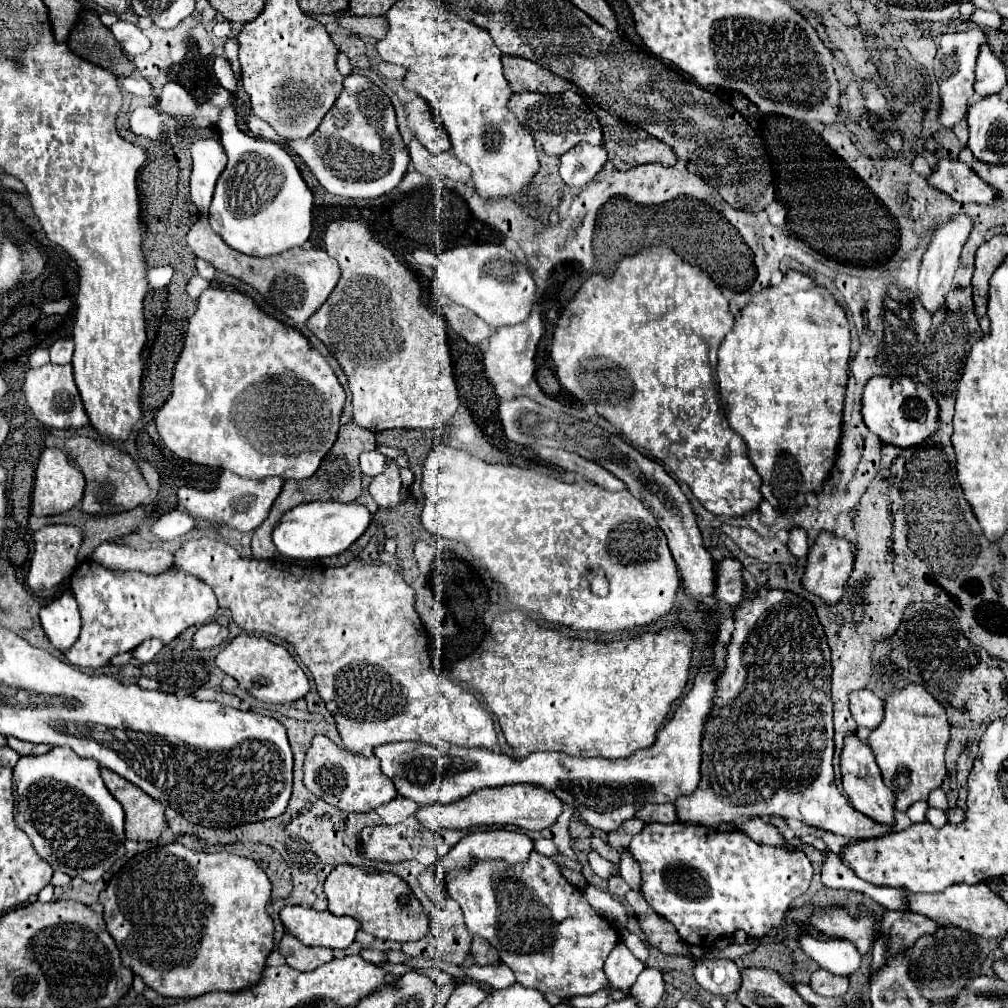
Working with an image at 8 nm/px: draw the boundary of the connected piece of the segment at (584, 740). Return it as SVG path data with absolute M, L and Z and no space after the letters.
M513 610L497 616L479 648L444 672L449 674L449 680L461 684L483 702L494 726L499 718L498 723L515 758L525 758L531 752L565 752L583 758L627 758L655 742L655 734L665 722L671 704L681 696L687 684L689 664L691 634L683 628L661 630L659 634L645 632L639 638L627 640L589 642L571 640L557 630L537 626L535 620Z

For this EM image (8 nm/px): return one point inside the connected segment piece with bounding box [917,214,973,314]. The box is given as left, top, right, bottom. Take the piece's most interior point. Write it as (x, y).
(939, 263)

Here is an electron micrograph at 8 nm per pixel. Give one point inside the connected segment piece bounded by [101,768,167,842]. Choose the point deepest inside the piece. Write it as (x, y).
(144, 820)

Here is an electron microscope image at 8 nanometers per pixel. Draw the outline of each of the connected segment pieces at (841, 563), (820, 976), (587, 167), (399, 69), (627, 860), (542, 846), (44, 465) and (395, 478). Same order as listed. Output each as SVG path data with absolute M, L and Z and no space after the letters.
M821 532L817 542L811 546L807 556L807 566L803 574L803 588L815 596L819 596L827 606L833 606L843 596L843 586L849 580L849 574L853 570L853 546L845 538L837 538L831 532Z
M817 970L811 974L809 986L813 988L813 992L817 992L821 996L843 996L849 988L849 978L835 976L825 970Z
M577 144L559 158L559 174L567 186L581 188L595 178L605 162L607 152L603 146Z
M383 62L381 64L381 72L387 80L403 80L405 74L407 74L407 68L403 66L397 66L397 64L389 64L389 62Z
M623 856L623 868L619 868L619 870L621 870L623 880L625 880L633 890L639 890L639 888L641 888L641 874L639 874L637 862L635 862L631 856Z
M540 838L534 842L534 849L540 854L547 857L551 857L558 852L558 849L554 842L545 838Z
M47 448L43 450L37 470L35 470L35 486L33 486L33 502L31 502L31 514L33 516L51 516L51 514L63 514L69 508L77 506L83 498L85 490L85 478L81 470L71 464L71 460L65 456L59 448Z
M393 458L387 460L385 472L377 474L369 484L369 494L381 508L393 508L401 502L401 478L399 466Z

